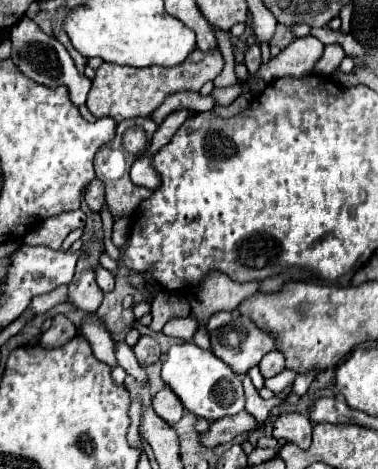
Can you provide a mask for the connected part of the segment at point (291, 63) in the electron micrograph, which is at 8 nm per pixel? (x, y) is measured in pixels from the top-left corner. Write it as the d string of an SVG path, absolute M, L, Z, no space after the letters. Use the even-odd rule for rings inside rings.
M313 36L295 38L277 58L271 58L269 64L263 64L257 72L265 82L271 82L275 78L291 76L301 78L313 72L315 64L323 56L323 44Z

